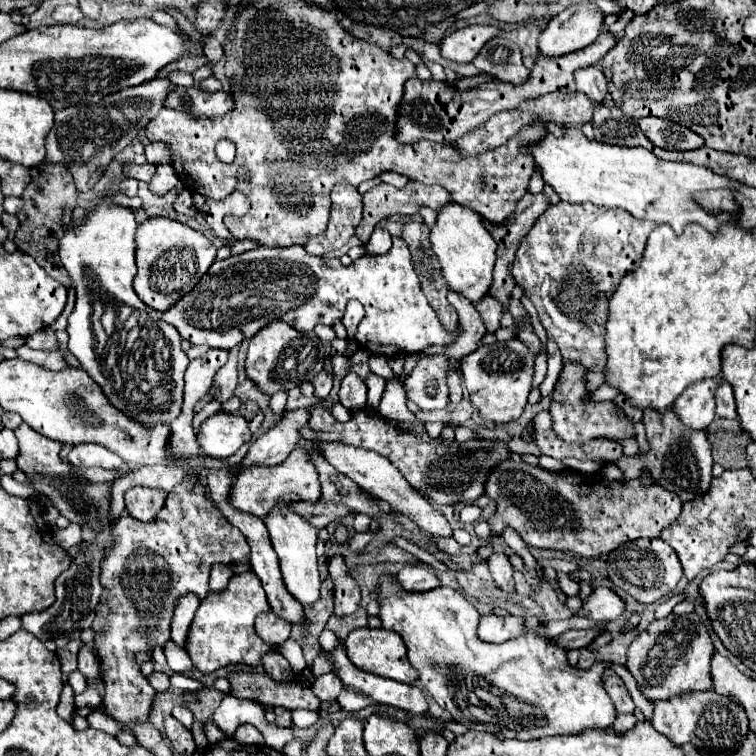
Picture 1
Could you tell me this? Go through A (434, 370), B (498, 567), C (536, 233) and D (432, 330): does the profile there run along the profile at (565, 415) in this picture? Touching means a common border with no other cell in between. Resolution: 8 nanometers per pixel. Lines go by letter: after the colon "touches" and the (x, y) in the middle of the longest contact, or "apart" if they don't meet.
A: apart
B: apart
C: touches (578, 365)
D: apart

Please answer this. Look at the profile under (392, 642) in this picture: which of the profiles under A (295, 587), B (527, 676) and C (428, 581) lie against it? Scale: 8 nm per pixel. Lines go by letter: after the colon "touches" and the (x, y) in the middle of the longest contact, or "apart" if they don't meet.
A: apart
B: touches (406, 650)
C: apart

